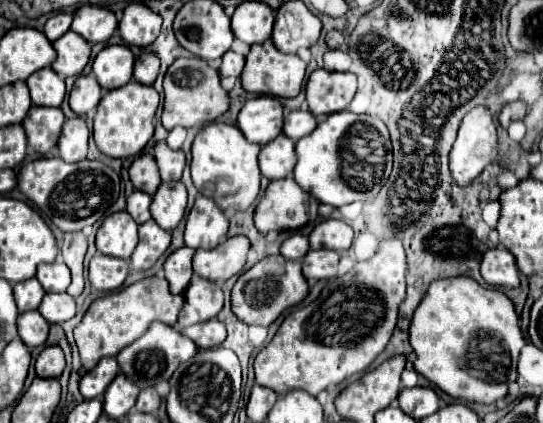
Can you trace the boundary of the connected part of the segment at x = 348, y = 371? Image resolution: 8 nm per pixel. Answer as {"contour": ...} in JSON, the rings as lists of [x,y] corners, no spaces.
{"contour":[[[385,239],[381,241],[377,253],[369,261],[357,263],[349,273],[327,283],[321,295],[313,303],[289,313],[281,323],[277,335],[265,349],[257,353],[253,361],[255,381],[261,387],[273,389],[277,395],[285,395],[293,389],[303,389],[311,395],[317,395],[329,385],[339,385],[347,377],[363,373],[373,363],[373,359],[385,349],[385,345],[393,335],[397,323],[397,309],[405,299],[405,275],[407,275],[405,259],[407,257],[403,243],[399,239]]]}

